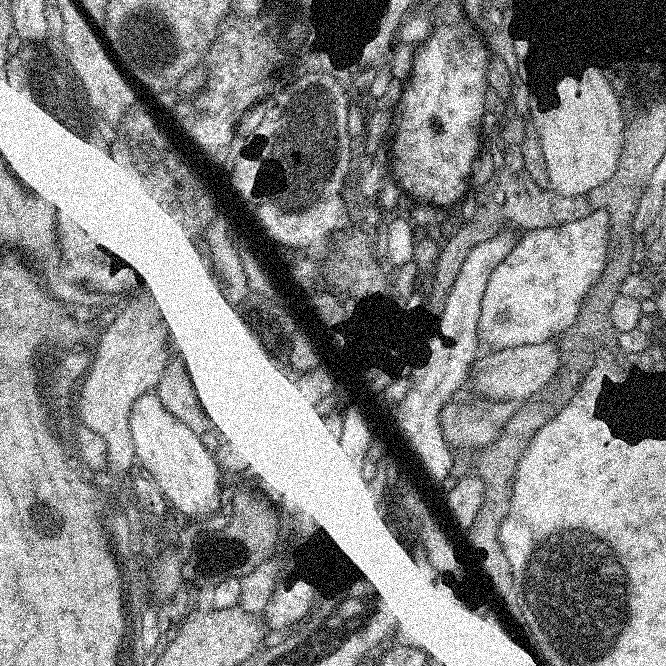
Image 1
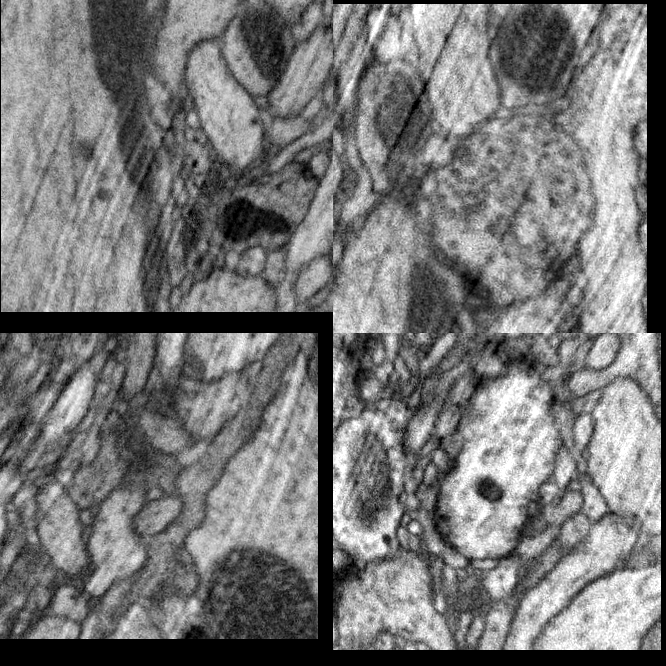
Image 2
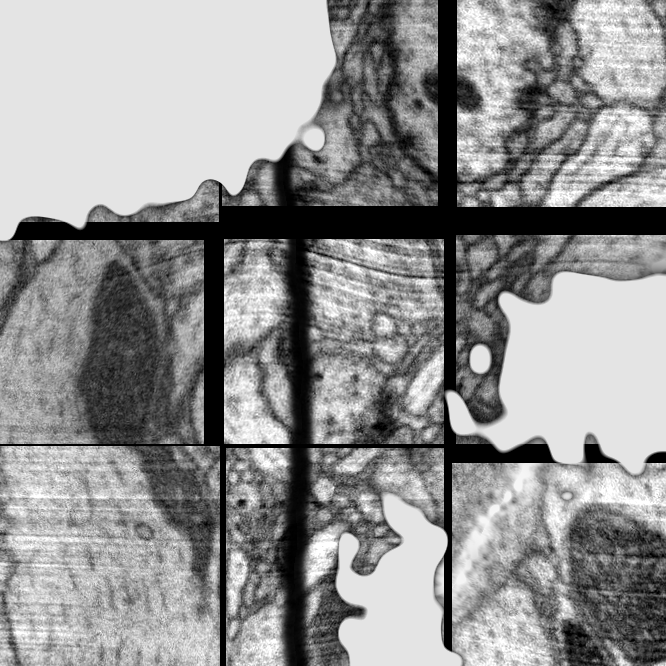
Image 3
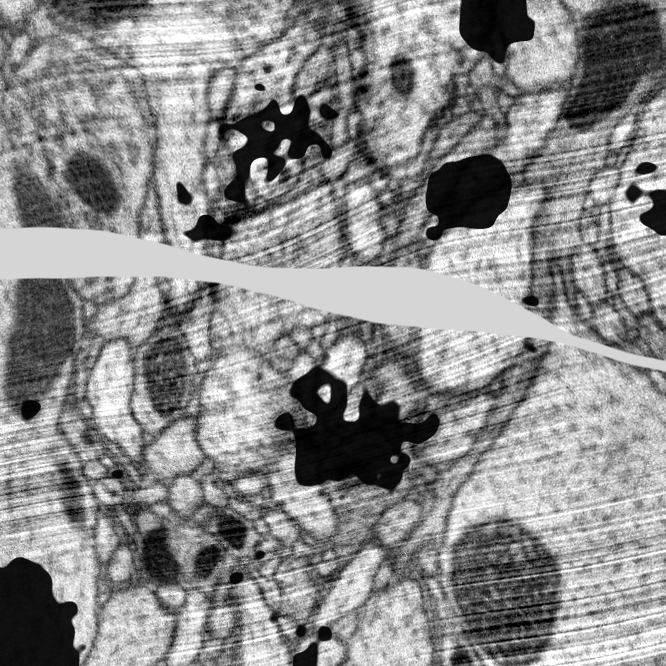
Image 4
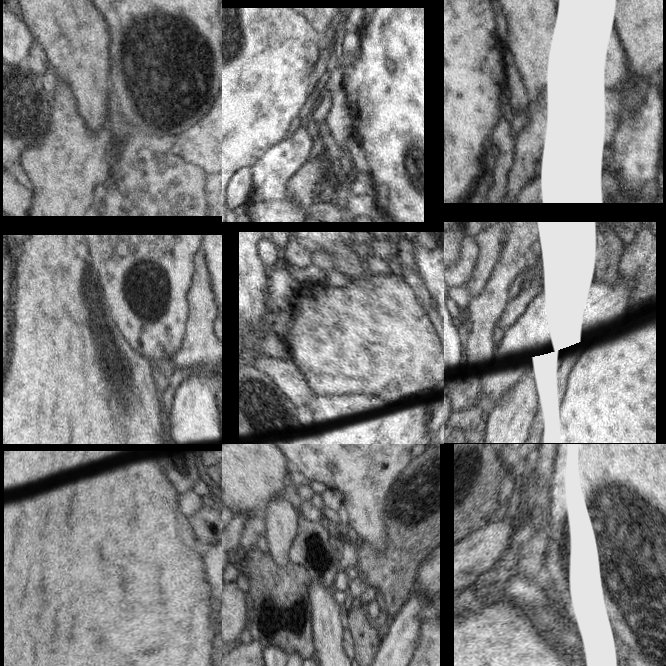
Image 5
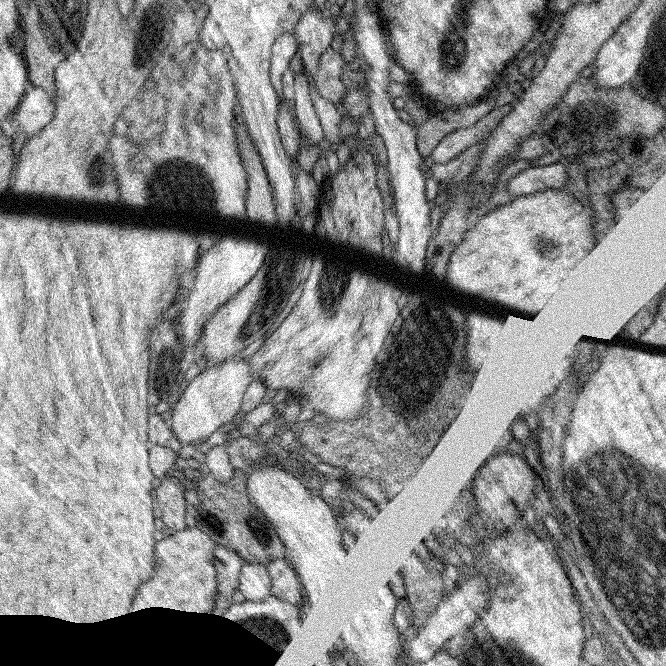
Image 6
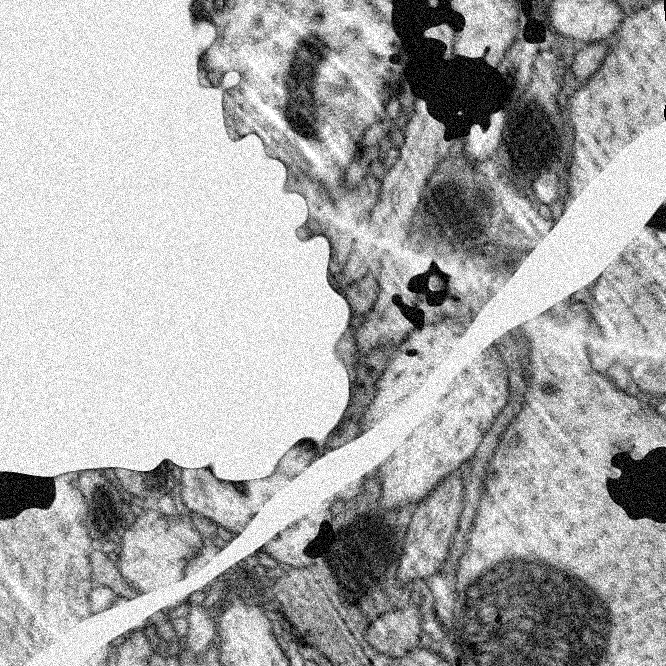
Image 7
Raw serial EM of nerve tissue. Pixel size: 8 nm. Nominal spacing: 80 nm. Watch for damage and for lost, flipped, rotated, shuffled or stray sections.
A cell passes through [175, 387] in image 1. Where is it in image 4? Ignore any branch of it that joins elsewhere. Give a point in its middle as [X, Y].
[164, 375]

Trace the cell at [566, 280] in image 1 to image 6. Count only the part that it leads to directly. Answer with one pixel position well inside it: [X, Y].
[520, 262]

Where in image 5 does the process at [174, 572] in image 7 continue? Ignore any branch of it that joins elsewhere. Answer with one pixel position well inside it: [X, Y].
[251, 465]

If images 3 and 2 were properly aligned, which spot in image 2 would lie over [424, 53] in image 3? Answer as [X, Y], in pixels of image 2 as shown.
[479, 450]

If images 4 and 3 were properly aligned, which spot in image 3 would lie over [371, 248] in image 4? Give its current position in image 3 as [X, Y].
[467, 288]

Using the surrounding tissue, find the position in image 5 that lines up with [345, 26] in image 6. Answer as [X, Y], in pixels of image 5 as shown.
[313, 152]

